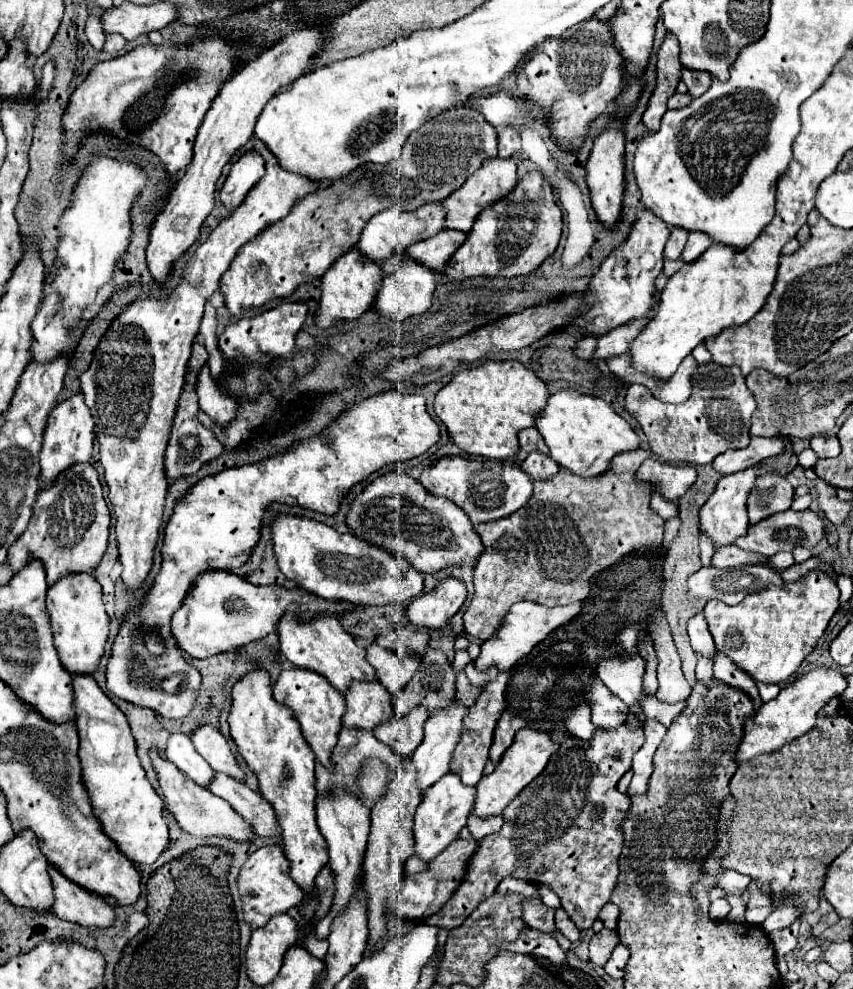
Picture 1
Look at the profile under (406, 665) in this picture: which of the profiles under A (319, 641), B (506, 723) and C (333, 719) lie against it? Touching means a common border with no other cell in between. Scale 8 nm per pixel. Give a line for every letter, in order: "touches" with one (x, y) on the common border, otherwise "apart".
A: touches (369, 663)
B: apart
C: apart

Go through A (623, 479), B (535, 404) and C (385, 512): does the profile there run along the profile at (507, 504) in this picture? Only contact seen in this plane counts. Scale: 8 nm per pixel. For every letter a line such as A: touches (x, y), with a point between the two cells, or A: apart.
A: touches (511, 513)
B: touches (500, 461)
C: touches (448, 499)

